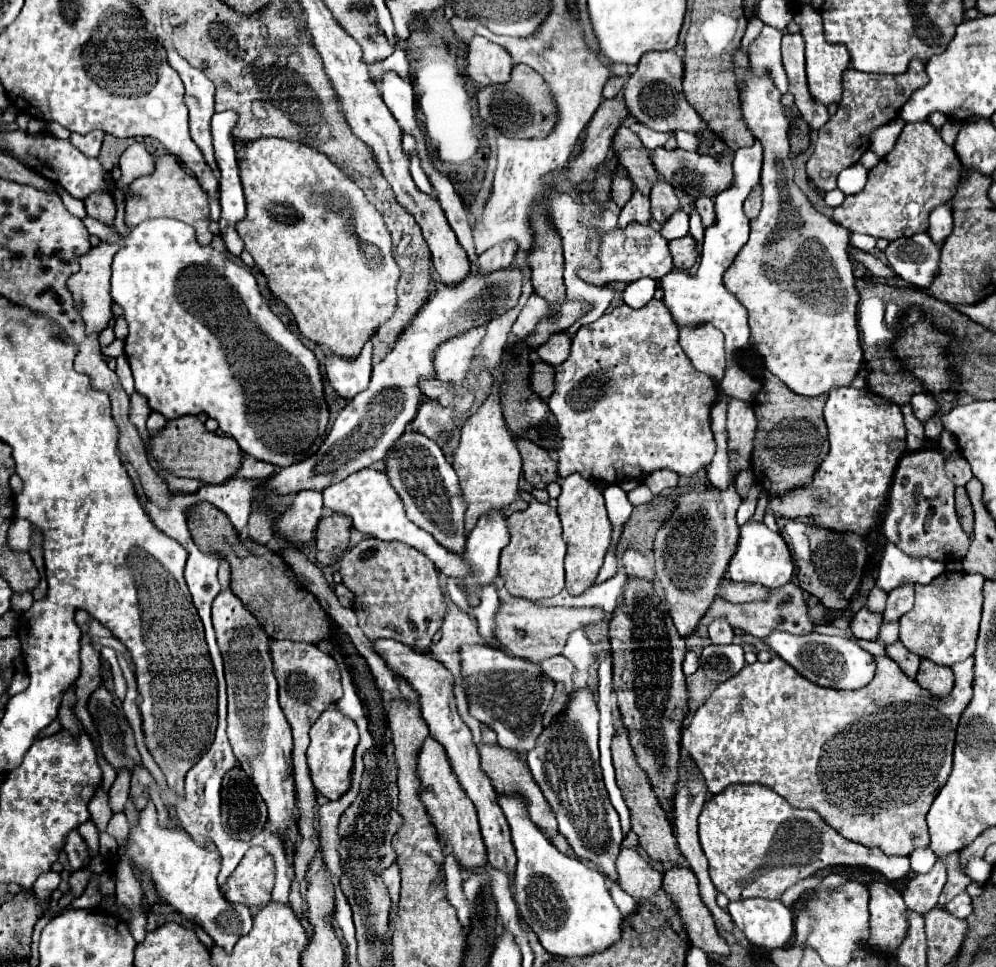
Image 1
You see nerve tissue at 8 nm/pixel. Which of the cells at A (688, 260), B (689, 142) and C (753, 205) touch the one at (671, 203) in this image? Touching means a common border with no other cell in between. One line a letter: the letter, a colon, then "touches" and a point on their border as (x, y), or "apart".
A: apart
B: apart
C: apart

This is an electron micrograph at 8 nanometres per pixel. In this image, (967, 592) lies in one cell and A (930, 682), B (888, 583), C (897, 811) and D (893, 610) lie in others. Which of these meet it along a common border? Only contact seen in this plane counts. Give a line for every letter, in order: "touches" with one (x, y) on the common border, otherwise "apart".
A: touches (935, 662)
B: touches (931, 579)
C: touches (962, 660)
D: touches (912, 604)

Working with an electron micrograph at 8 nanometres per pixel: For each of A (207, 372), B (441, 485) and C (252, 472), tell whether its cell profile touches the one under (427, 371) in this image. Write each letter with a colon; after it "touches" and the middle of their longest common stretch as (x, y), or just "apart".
A: touches (309, 457)
B: touches (393, 442)
C: touches (273, 475)

